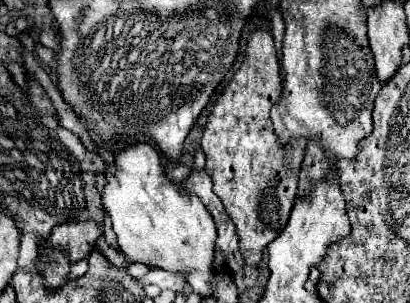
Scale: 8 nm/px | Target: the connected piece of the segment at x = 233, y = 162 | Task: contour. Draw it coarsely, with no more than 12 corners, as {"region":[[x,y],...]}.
{"region":[[273,37],[247,43],[201,139],[251,267],[287,225],[305,155],[269,111]]}

